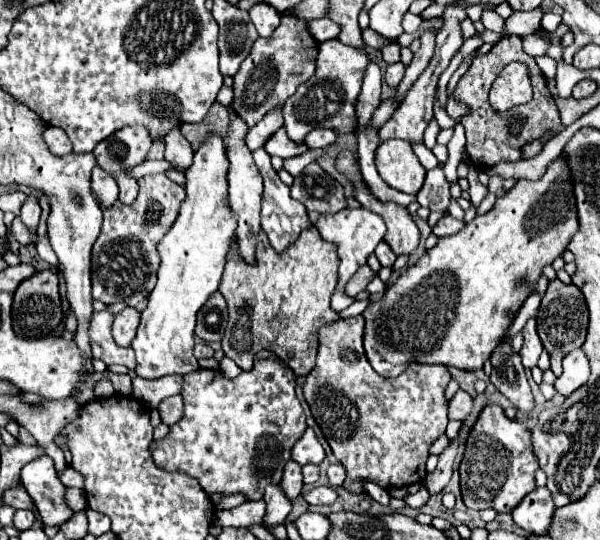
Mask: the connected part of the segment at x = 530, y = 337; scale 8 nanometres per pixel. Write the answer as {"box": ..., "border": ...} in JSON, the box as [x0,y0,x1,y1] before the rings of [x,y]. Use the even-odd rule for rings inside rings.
{"box":[519,318,543,368],"border":[[[529,318],[525,328],[523,328],[523,348],[519,352],[521,360],[523,360],[523,366],[525,368],[533,368],[537,366],[537,360],[543,352],[543,346],[541,346],[541,340],[537,336],[537,326],[535,326],[535,318]]]}

